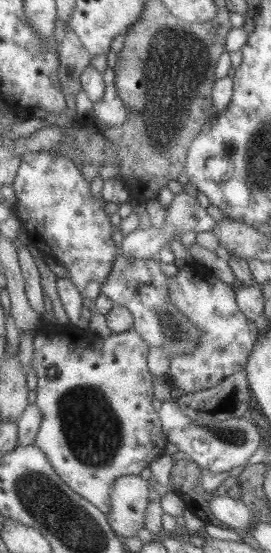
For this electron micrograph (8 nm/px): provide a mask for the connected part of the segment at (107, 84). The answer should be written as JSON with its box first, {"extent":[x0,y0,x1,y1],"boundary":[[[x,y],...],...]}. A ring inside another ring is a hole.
{"extent":[93,67,128,126],"boundary":[[[105,67],[102,72],[104,86],[103,94],[99,100],[93,103],[93,116],[101,123],[111,126],[119,126],[126,121],[128,109],[117,96],[114,87],[114,72],[111,67]]]}

